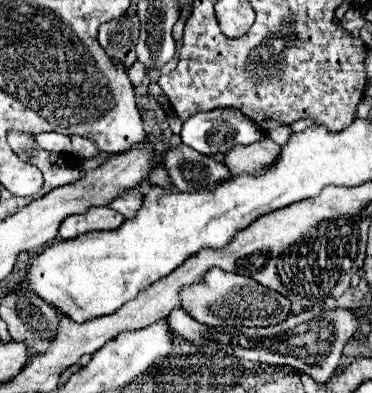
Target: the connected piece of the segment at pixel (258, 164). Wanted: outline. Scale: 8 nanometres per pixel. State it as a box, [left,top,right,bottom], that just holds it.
[224,138,278,174]

